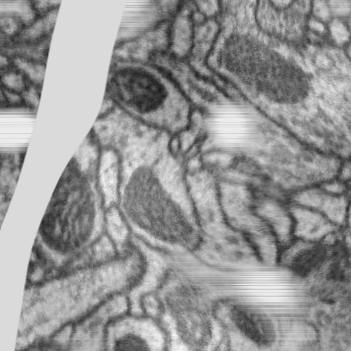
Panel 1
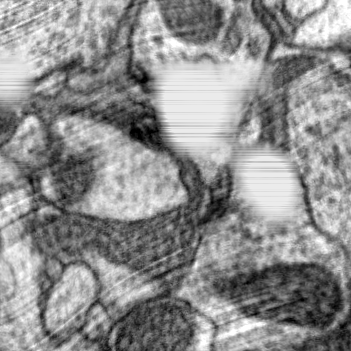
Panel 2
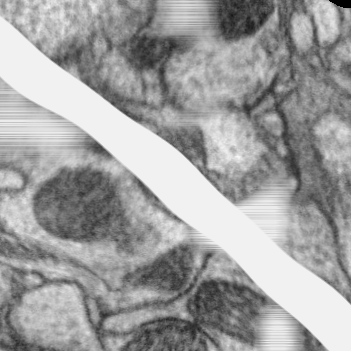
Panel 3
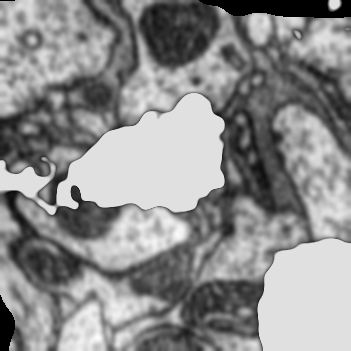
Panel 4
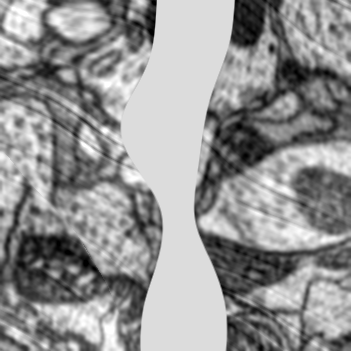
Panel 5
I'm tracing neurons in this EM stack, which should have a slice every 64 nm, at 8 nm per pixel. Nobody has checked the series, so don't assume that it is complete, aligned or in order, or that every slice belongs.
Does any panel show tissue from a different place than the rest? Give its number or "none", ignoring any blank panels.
1

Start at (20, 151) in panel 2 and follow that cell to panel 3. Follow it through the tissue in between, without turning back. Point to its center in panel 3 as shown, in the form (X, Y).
(3, 178)

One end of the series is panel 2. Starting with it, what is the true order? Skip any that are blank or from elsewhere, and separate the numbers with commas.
2, 5, 4, 3

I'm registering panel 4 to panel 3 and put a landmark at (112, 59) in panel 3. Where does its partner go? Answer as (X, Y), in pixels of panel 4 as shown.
(70, 102)

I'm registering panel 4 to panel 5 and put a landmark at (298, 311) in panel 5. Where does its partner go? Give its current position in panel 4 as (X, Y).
(110, 333)

